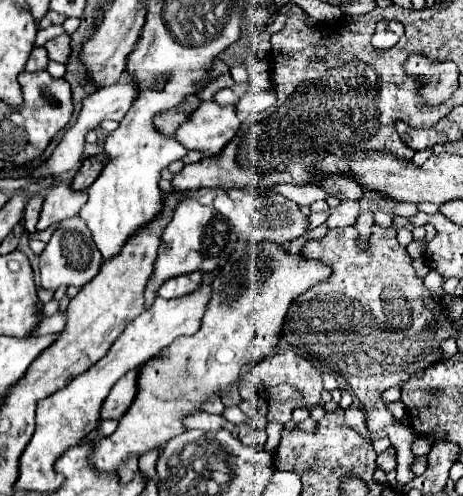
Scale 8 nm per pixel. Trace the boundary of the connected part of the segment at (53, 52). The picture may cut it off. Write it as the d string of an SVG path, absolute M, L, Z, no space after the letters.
M63 32L61 36L49 40L49 42L45 44L45 50L47 50L49 60L67 64L67 62L69 62L69 56L71 56L71 36Z

